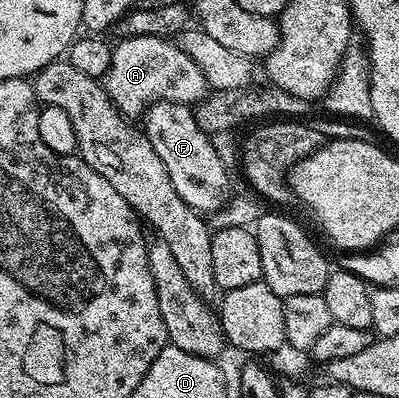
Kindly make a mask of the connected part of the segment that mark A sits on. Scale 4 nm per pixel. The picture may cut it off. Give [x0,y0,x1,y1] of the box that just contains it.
[101,36,209,118]

